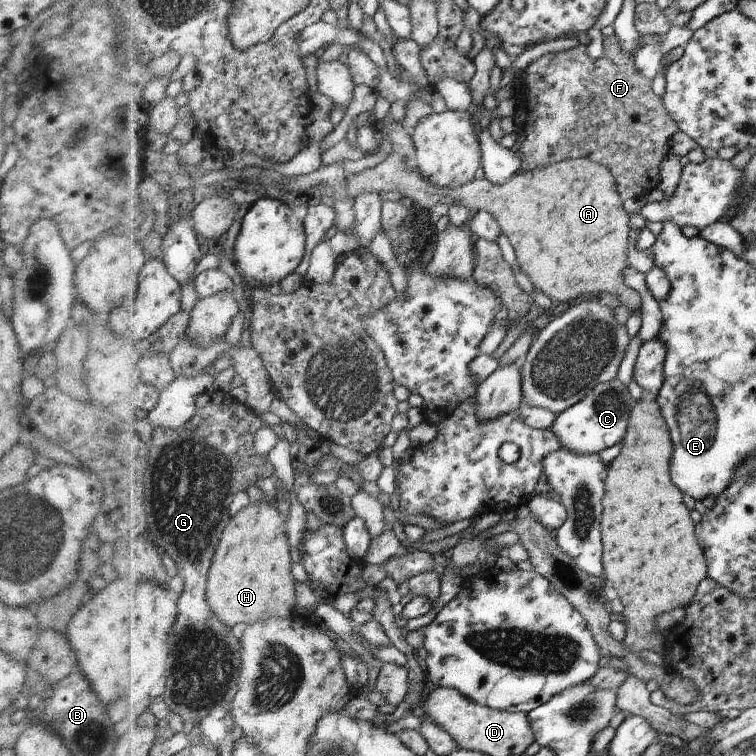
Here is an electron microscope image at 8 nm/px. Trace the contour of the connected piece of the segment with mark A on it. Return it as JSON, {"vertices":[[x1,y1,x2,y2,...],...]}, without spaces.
{"vertices":[[405,101,391,104,390,122,383,125,385,134,392,144,392,150,382,162,373,162,362,173,347,176,349,195,354,198,364,193,399,193,414,201,414,210,430,209,435,203,448,206,465,207,479,213,491,215,499,225,501,232,509,239,510,245,518,258,522,272,530,276,537,292,543,292,550,298,556,309,566,307,570,300,586,294,597,294,598,297,612,294,612,282,624,279,624,270,630,270,628,248,636,238,634,218,624,209,625,199,618,191,616,176,604,164,594,162,593,158,579,157,565,159,560,163,541,168,522,171,514,174,502,185,491,184,481,175,469,184,448,189,440,188,422,179,419,174,415,149,411,140,410,129,404,127,406,120]]}

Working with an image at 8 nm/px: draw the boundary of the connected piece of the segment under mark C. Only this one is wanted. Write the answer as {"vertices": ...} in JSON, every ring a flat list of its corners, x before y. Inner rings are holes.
{"vertices":[[618,378,598,386,575,406,557,416,550,430,560,440,561,447,582,455,599,453,623,442,628,433,636,400]]}

